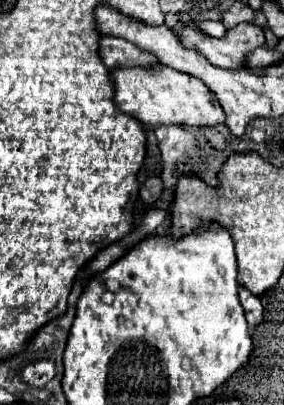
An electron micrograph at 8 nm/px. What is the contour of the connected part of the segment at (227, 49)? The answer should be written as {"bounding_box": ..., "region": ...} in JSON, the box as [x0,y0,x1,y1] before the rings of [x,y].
{"bounding_box":[176,23,266,69],"region":[[[240,23],[234,29],[226,33],[224,39],[206,37],[204,33],[184,27],[180,33],[176,33],[186,47],[198,49],[208,61],[222,69],[240,69],[244,67],[244,57],[252,53],[252,49],[264,47],[266,37],[262,27],[252,23]]]}

